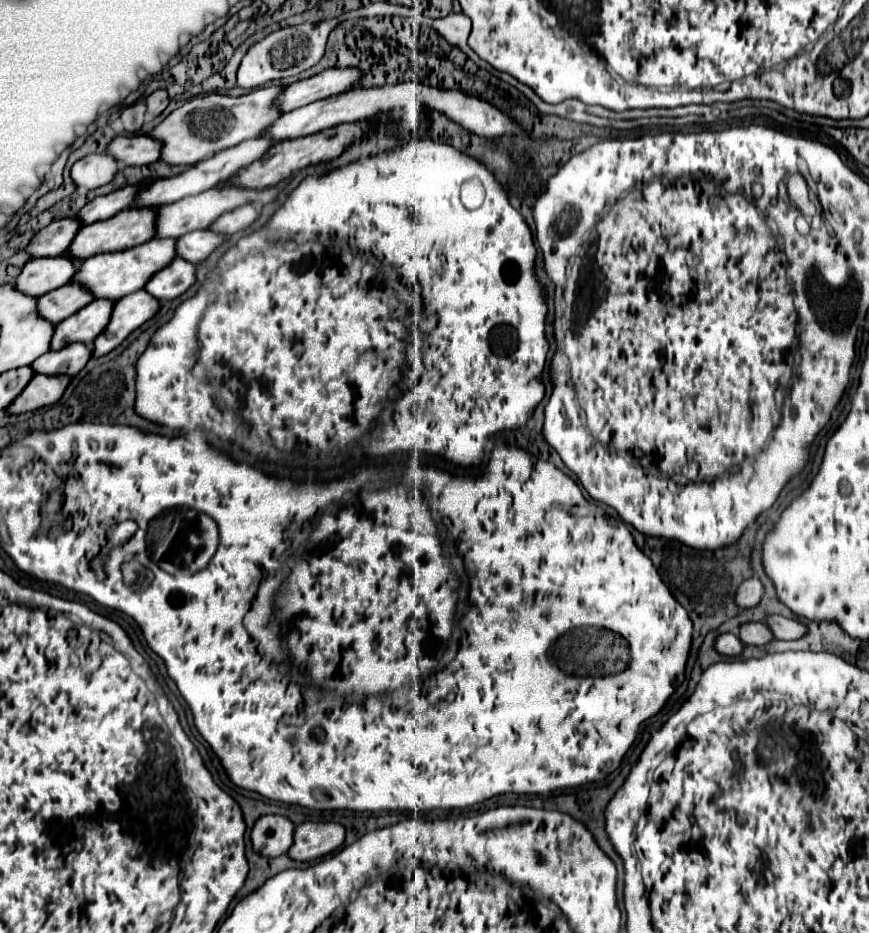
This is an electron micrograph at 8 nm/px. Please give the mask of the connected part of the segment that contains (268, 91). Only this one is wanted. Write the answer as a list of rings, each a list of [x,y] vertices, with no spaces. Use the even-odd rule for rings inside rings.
[[[269,86],[253,90],[245,96],[223,96],[223,94],[203,94],[187,100],[183,106],[175,108],[169,116],[165,116],[147,136],[161,144],[161,160],[177,166],[187,164],[193,166],[225,148],[237,146],[243,140],[255,138],[271,118],[281,116],[275,108],[271,108],[271,100],[277,96],[281,88]]]

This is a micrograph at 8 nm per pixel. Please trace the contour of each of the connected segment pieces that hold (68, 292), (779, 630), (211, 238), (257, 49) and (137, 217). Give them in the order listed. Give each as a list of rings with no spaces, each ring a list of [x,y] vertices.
[[[65,284],[63,288],[57,288],[37,300],[37,314],[47,322],[57,324],[63,318],[69,318],[71,314],[81,310],[89,302],[91,296],[87,296],[83,288],[75,288],[75,284]]]
[[[767,616],[765,624],[777,640],[797,640],[805,632],[803,624],[791,618],[783,618],[783,616]]]
[[[197,230],[197,232],[189,232],[185,236],[177,238],[177,258],[183,258],[191,264],[197,264],[201,260],[205,260],[221,242],[225,236],[219,236],[215,232],[207,232],[207,230]]]
[[[377,2],[377,4],[371,4],[367,8],[355,10],[351,14],[341,14],[339,18],[333,18],[333,20],[325,20],[325,22],[319,22],[319,24],[289,26],[289,28],[281,28],[281,30],[269,34],[267,38],[263,38],[255,46],[251,46],[249,52],[245,54],[245,58],[239,66],[239,72],[237,72],[237,86],[245,88],[245,90],[253,90],[253,88],[259,88],[259,86],[263,86],[271,80],[297,76],[299,72],[315,66],[325,54],[325,44],[327,44],[329,32],[339,22],[343,22],[347,18],[357,18],[357,16],[385,16],[385,6],[381,2]]]
[[[127,208],[121,210],[117,216],[103,220],[103,222],[95,222],[89,226],[79,228],[79,232],[75,234],[75,238],[71,240],[69,248],[65,250],[65,256],[77,262],[83,262],[95,254],[103,254],[103,252],[119,252],[119,250],[127,250],[133,246],[139,246],[147,240],[151,240],[151,224],[155,224],[155,210],[143,208],[143,210],[135,210],[135,208]]]

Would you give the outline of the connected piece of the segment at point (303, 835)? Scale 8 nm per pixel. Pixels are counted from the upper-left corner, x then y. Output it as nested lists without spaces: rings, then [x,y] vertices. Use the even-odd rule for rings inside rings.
[[[303,822],[295,828],[295,844],[289,848],[293,860],[309,862],[323,858],[345,842],[345,828],[339,822]]]

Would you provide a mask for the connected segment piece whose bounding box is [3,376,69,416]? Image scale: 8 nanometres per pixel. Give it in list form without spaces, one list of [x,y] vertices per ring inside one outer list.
[[[33,376],[33,380],[25,386],[25,390],[3,412],[7,416],[13,416],[55,404],[63,396],[67,384],[69,378],[61,378],[61,376]]]

